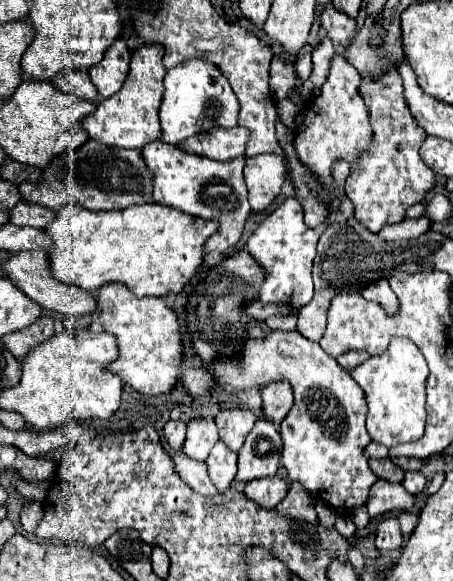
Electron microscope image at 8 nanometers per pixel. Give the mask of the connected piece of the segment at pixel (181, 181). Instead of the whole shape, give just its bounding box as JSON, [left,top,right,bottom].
[141,140,251,256]

